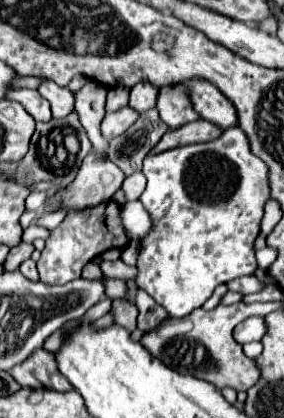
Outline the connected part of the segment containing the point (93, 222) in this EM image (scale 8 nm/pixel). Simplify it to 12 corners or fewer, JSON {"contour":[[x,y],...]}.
{"contour":[[112,199],[62,207],[38,261],[42,283],[64,285],[88,261],[130,241]]}

